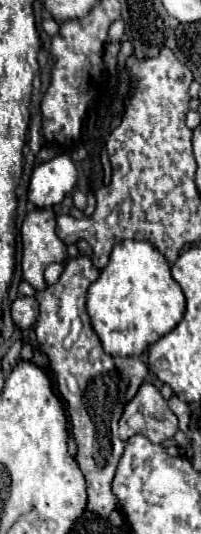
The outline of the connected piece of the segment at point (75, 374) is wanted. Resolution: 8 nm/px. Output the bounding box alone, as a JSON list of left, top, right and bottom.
[35,256,147,516]

